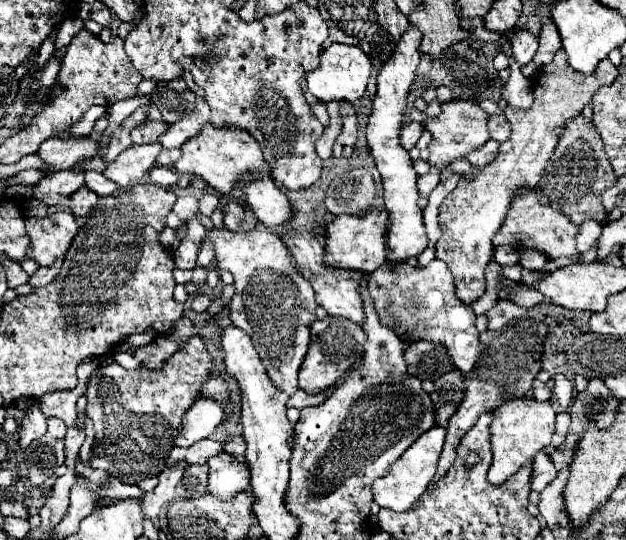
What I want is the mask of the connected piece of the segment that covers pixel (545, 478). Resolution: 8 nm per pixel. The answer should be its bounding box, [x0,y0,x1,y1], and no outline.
[531,451,557,492]

